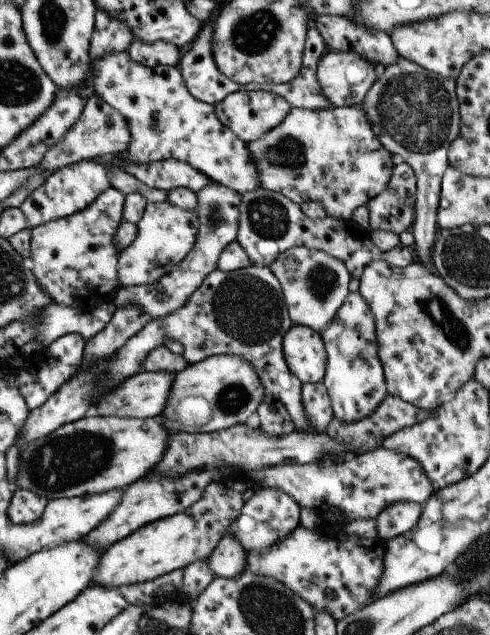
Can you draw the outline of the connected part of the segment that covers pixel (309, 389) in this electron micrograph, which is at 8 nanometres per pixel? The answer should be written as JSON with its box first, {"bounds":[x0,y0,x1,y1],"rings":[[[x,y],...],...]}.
{"bounds":[301,382,333,432],"rings":[[[323,382],[302,383],[301,403],[311,427],[315,428],[315,432],[324,432],[333,414]]]}

